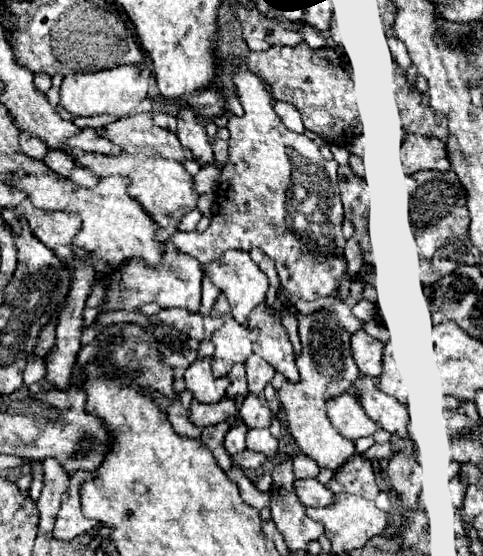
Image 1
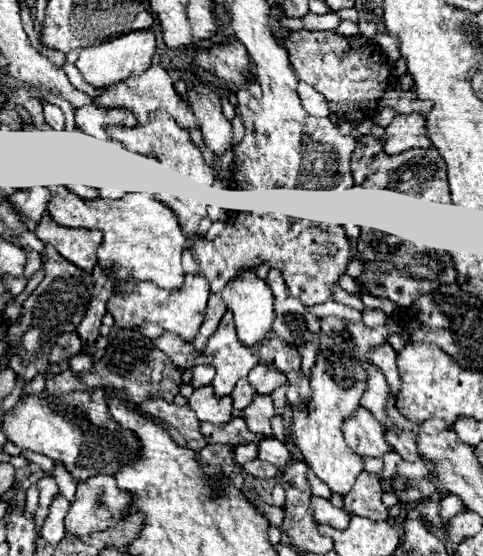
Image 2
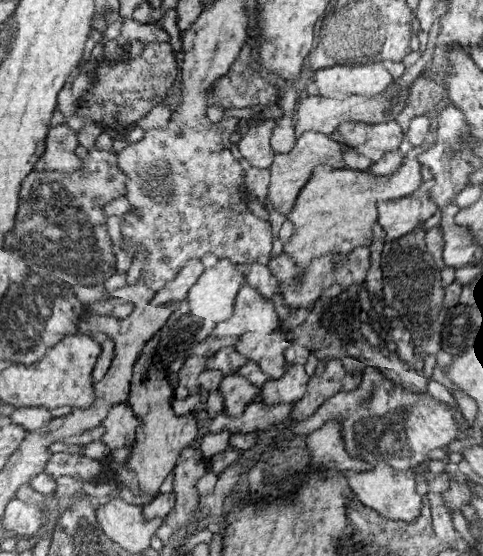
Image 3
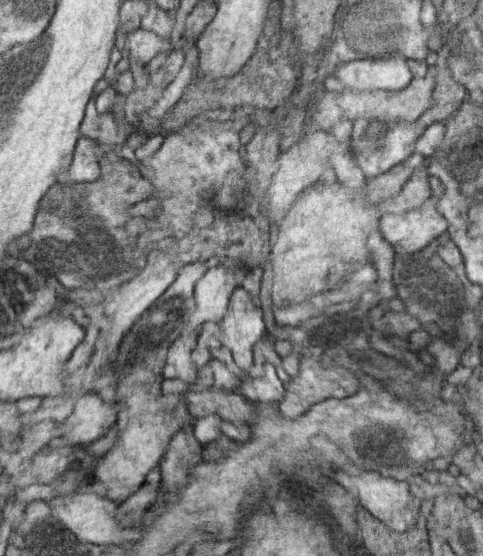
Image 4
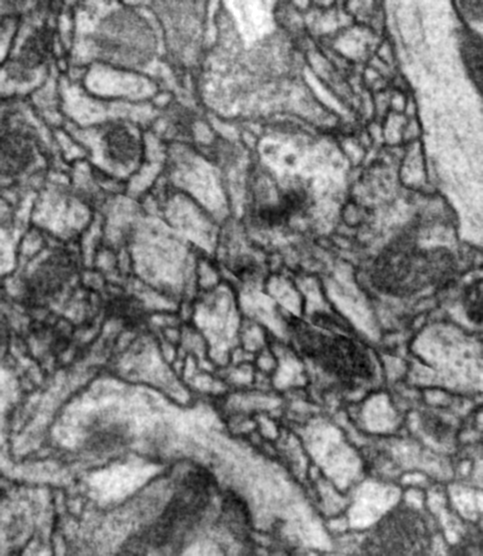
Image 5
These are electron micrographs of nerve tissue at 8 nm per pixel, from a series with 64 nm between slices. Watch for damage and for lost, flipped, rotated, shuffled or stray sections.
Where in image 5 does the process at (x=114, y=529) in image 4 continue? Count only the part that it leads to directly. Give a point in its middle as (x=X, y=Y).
(x=370, y=500)

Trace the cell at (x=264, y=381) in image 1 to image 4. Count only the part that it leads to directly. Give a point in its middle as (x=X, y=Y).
(x=209, y=338)

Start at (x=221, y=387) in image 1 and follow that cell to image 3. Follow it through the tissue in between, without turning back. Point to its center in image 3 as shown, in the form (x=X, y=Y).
(x=289, y=389)

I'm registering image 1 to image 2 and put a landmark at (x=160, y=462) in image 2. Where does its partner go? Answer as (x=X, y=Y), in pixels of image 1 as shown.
(x=151, y=452)

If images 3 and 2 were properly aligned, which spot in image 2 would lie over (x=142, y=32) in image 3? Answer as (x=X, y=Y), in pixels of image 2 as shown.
(x=327, y=21)

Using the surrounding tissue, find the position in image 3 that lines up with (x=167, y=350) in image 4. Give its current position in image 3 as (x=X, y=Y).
(x=178, y=372)

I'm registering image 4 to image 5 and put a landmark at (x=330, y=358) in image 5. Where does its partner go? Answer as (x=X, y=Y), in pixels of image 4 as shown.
(x=140, y=350)

